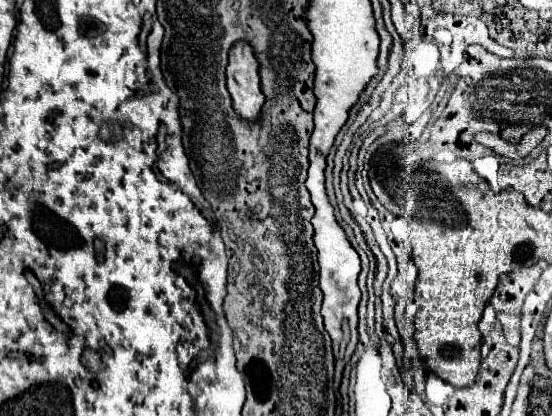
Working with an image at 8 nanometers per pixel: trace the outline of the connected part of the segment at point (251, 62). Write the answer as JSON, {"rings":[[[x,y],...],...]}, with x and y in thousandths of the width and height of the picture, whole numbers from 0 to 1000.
{"rings":[[[431,101],[417,120],[417,149],[409,163],[413,221],[420,231],[420,255],[435,288],[460,298],[471,279],[478,226],[471,212],[467,149],[457,115],[446,101]]]}

